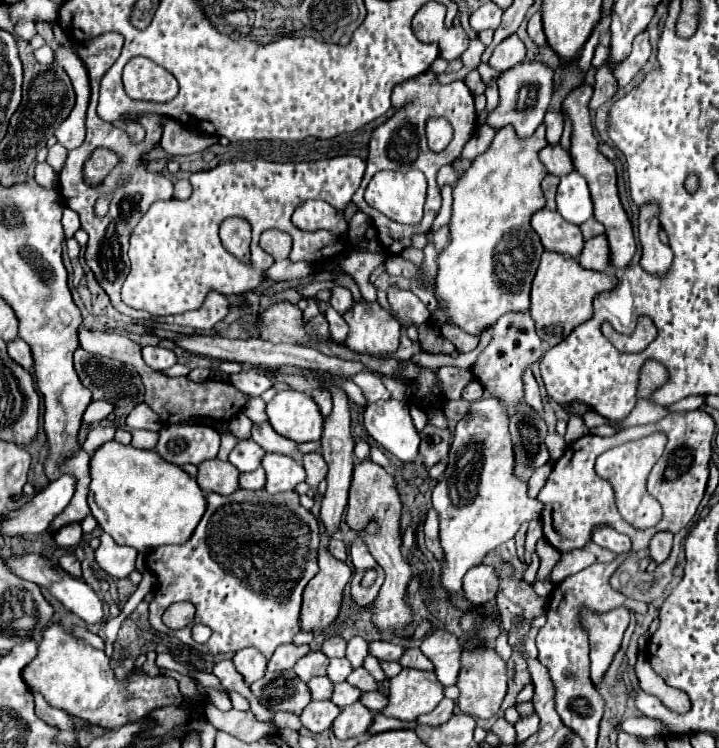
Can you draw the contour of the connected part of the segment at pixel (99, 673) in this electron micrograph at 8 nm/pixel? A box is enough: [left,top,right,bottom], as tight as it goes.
[22,625,183,729]

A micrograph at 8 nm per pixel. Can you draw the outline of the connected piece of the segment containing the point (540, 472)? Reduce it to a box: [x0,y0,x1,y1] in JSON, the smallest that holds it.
[529,463,551,497]

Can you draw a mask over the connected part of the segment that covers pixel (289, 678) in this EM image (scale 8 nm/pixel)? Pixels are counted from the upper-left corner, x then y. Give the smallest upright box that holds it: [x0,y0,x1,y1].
[251,671,311,715]

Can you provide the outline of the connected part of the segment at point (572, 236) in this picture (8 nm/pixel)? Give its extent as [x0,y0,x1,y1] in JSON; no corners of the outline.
[531,211,585,257]

